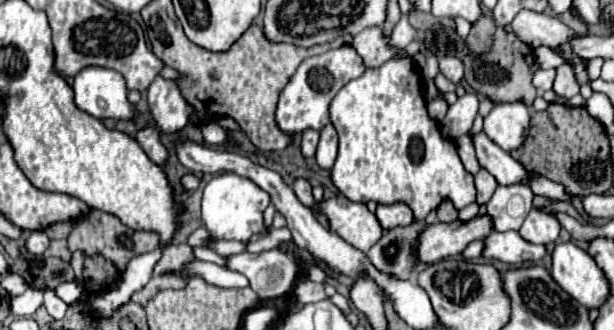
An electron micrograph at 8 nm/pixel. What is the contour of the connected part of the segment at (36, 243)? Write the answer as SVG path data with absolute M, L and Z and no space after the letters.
M33 231L33 235L27 239L27 249L33 255L41 255L49 247L49 237L43 231Z

